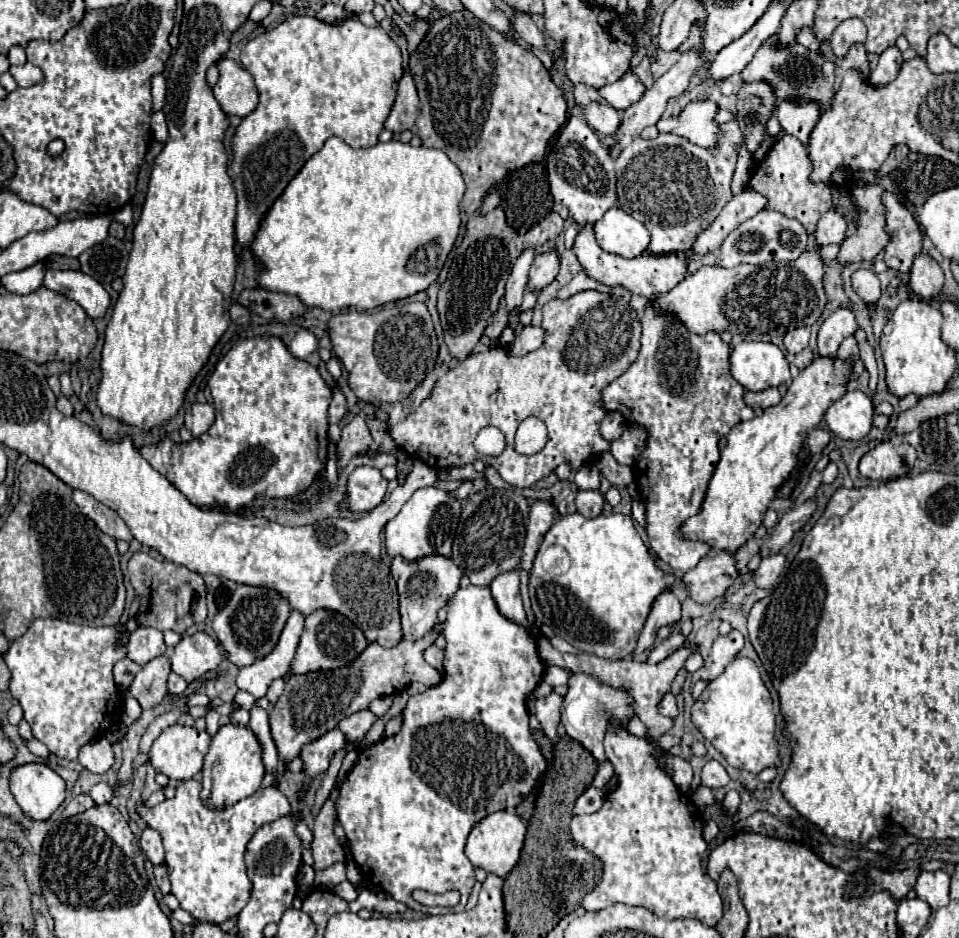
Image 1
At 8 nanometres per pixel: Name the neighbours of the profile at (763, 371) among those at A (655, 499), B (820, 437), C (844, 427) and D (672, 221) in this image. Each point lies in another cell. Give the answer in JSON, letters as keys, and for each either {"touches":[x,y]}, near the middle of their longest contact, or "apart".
{"A":{"touches":[731,372]},"B":"apart","C":"apart","D":"apart"}

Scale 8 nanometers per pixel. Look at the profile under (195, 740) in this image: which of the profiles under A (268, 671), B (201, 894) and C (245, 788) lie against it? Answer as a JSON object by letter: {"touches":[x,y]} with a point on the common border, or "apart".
{"A":"apart","B":{"touches":[187,779]},"C":{"touches":[205,756]}}

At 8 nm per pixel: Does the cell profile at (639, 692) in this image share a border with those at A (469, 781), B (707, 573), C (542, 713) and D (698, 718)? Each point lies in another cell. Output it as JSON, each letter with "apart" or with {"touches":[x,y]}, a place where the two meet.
{"A":{"touches":[537,651]},"B":"apart","C":"apart","D":"apart"}

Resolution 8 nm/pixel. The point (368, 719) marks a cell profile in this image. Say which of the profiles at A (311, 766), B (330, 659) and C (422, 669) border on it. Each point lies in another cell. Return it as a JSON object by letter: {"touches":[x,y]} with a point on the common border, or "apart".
{"A":{"touches":[342,733]},"B":"apart","C":{"touches":[351,714]}}

